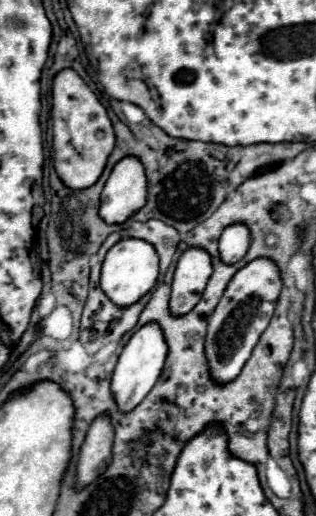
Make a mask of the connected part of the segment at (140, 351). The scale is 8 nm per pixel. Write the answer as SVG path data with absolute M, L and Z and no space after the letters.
M148 323L146 327L138 329L130 337L130 341L126 343L126 347L116 363L116 369L114 369L114 375L110 381L110 391L112 391L114 401L120 411L128 413L142 403L142 399L150 393L150 389L158 381L164 359L166 359L166 341L162 339L162 331L158 331L158 327L154 327L154 323Z

